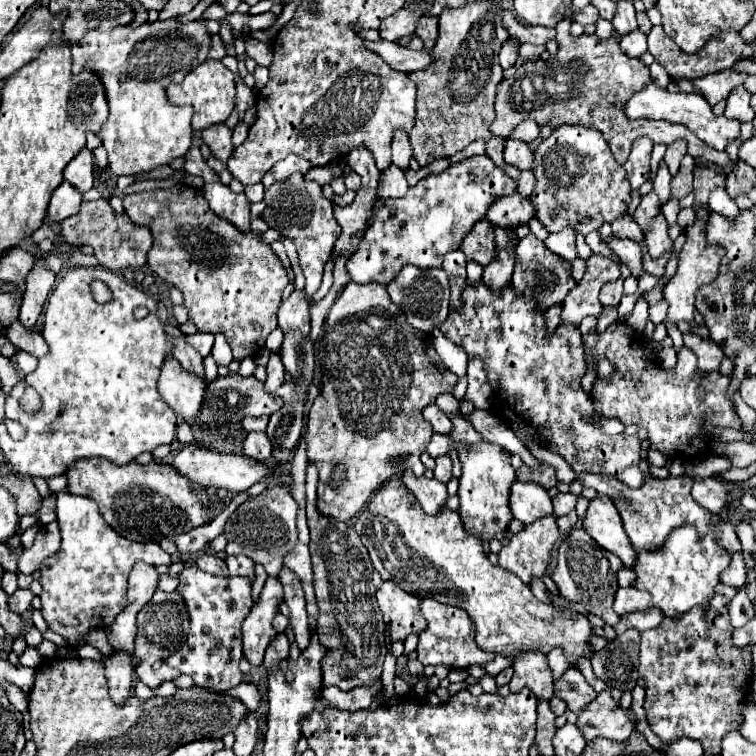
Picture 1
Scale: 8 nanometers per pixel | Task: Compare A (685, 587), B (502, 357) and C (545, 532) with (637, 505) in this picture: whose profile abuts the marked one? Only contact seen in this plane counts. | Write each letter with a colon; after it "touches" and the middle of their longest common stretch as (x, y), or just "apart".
A: touches (675, 529)
B: touches (614, 477)
C: apart

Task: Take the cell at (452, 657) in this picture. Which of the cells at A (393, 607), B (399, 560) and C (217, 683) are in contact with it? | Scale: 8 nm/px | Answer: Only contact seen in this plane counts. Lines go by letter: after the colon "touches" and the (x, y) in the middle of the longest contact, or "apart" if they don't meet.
A: touches (424, 618)
B: touches (468, 617)
C: apart

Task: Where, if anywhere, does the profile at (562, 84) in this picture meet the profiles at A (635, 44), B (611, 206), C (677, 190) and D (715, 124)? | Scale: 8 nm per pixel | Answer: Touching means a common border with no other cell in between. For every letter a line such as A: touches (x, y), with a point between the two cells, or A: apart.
A: touches (623, 51)
B: touches (600, 133)
C: touches (693, 157)
D: touches (667, 121)

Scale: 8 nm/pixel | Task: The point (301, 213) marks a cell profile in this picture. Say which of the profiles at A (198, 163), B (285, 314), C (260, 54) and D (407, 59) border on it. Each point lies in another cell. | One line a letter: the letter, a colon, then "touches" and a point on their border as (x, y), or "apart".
A: apart
B: touches (306, 296)
C: apart
D: apart

